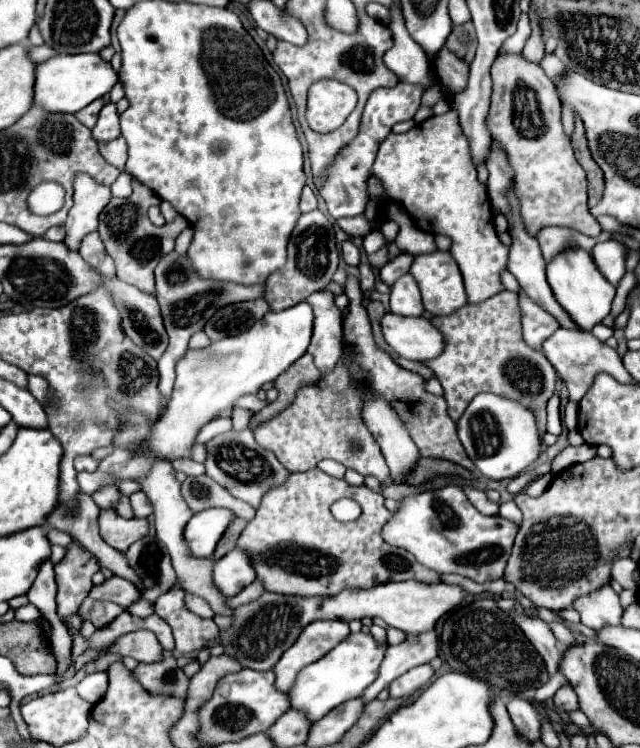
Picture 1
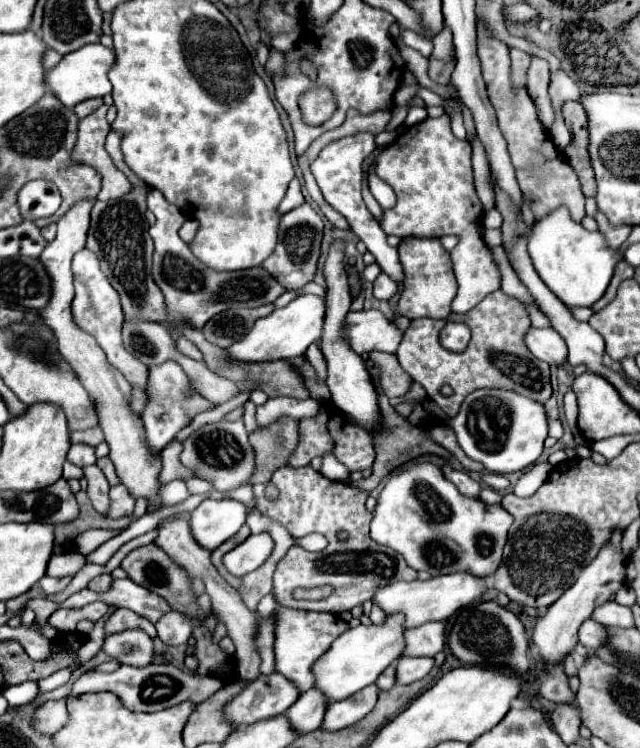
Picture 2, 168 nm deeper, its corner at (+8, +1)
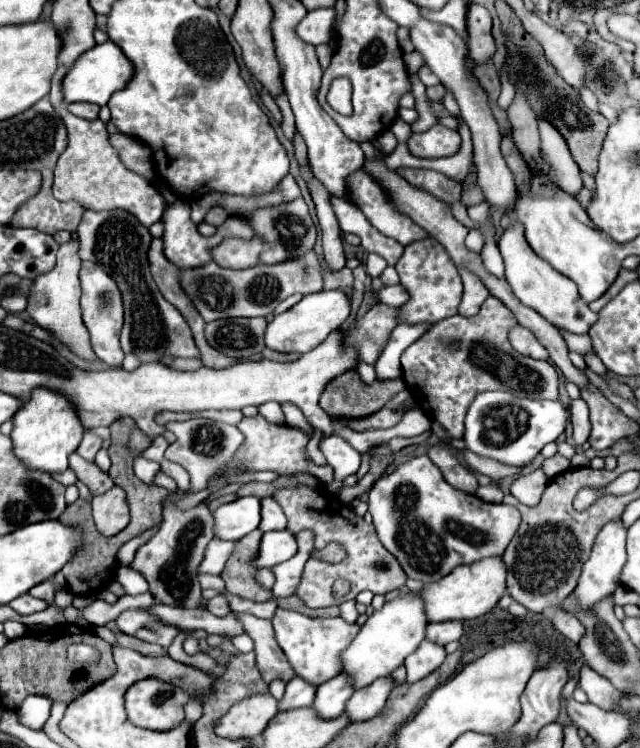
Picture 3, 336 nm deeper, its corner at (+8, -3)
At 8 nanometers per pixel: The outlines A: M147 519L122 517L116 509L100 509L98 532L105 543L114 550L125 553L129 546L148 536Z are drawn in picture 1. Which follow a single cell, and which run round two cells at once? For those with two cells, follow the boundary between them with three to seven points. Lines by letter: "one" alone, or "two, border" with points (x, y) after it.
A: one

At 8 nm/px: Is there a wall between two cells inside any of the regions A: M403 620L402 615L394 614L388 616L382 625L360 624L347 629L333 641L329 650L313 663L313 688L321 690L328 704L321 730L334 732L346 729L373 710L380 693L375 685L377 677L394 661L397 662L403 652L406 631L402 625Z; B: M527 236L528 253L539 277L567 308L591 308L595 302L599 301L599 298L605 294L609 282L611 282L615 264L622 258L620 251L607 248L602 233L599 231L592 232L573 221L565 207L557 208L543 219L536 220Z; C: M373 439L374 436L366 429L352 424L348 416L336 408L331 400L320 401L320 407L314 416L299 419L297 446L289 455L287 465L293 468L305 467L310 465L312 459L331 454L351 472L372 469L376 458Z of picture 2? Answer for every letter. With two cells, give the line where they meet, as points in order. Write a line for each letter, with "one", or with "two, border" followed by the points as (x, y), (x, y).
A: two, border (374, 684), (369, 684), (350, 696), (341, 700), (334, 700), (328, 704)
B: one
C: one

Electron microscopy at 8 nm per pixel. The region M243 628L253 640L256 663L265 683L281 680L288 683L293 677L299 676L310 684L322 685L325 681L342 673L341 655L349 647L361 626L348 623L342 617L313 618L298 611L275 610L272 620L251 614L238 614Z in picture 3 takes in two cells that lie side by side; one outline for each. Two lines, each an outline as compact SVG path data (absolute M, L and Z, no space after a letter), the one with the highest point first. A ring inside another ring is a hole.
M280 606L272 617L272 625L277 643L296 676L316 686L342 673L341 655L361 629L361 626L348 623L340 616L315 619L298 611L281 609Z
M247 613L238 614L238 620L241 620L246 634L255 644L257 667L265 683L270 684L275 679L288 683L293 677L296 677L294 669L286 660L274 636L272 620Z

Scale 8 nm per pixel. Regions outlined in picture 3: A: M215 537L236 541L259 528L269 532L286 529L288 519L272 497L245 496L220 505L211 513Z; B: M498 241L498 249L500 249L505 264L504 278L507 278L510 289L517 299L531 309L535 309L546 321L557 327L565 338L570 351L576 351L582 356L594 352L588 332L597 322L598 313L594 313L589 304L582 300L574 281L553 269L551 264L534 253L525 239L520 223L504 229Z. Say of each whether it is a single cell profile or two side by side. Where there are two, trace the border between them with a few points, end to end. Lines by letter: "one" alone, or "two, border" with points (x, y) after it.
A: two, border (262, 498), (260, 513), (258, 527)
B: two, border (560, 330), (576, 334), (587, 334)

